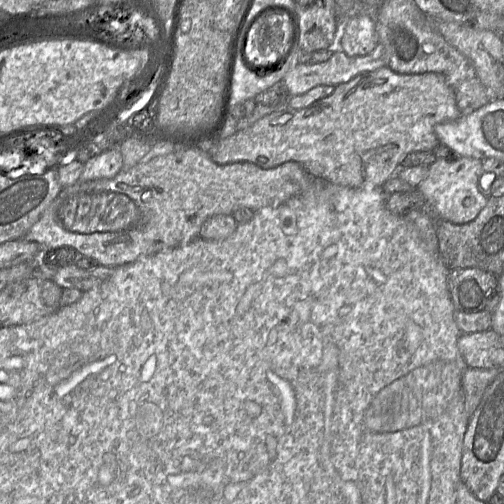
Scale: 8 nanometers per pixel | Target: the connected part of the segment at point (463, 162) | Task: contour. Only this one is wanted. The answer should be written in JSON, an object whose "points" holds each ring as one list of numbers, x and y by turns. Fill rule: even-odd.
{"points":[[455,156,455,159,437,159,428,167,428,175,417,189,424,195,437,219,455,224,465,224,474,220,486,206,488,197,479,189,482,160]]}

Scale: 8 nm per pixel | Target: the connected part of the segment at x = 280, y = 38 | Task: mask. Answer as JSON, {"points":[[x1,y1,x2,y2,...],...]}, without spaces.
{"points":[[268,13,251,24,245,36,245,56,257,67,275,64,287,52,292,35,292,26,286,14]]}

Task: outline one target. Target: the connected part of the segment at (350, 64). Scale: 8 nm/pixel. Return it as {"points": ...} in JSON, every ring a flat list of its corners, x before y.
{"points":[[379,42,366,56,350,57,343,51,337,51,322,63,297,63,287,71,282,81,291,96,300,95,316,86,336,87,359,74,388,67,389,59,387,49]]}

